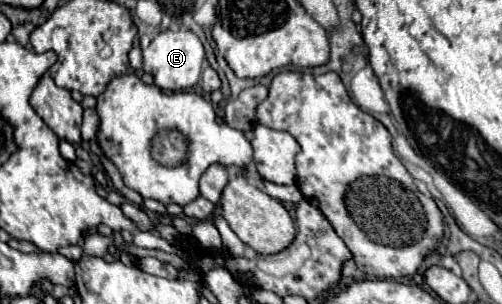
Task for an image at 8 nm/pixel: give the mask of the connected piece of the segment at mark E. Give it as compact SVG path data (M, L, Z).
M161 31L147 49L143 49L143 71L151 73L155 85L165 91L183 91L197 85L201 77L201 65L205 59L205 49L193 31Z

